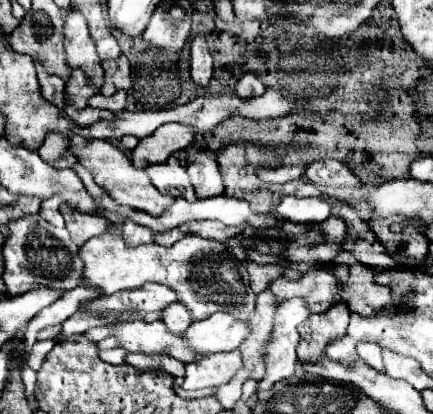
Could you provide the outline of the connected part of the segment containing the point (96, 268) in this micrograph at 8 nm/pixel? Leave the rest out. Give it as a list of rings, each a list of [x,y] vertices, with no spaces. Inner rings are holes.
[[[110,223],[108,231],[104,231],[100,237],[88,239],[80,247],[80,259],[84,261],[84,285],[62,293],[62,297],[56,303],[42,309],[28,323],[26,333],[24,333],[24,355],[20,355],[16,359],[16,361],[20,361],[18,371],[22,371],[26,367],[28,353],[30,353],[32,345],[36,343],[36,333],[40,329],[44,329],[48,325],[64,323],[70,315],[76,313],[78,303],[82,299],[96,297],[96,289],[102,291],[104,295],[112,295],[122,289],[142,287],[146,281],[150,281],[150,267],[156,267],[156,283],[162,283],[162,285],[174,289],[178,295],[178,301],[190,309],[194,321],[204,319],[204,317],[212,315],[214,311],[220,311],[220,309],[236,305],[236,303],[244,303],[244,307],[246,305],[252,307],[254,299],[256,299],[256,293],[250,289],[246,263],[238,261],[218,241],[202,239],[198,235],[186,235],[172,247],[162,247],[158,243],[128,247],[122,237],[122,223]]]

